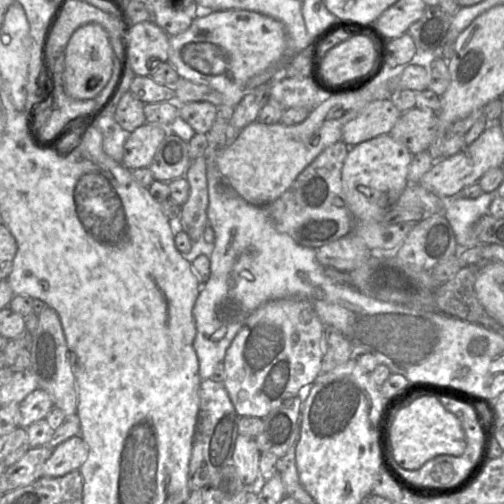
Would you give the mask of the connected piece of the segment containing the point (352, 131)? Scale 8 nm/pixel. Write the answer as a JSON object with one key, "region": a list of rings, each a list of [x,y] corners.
{"region":[[[391,99],[369,103],[361,113],[342,128],[342,141],[355,146],[383,134],[389,134],[402,112]]]}

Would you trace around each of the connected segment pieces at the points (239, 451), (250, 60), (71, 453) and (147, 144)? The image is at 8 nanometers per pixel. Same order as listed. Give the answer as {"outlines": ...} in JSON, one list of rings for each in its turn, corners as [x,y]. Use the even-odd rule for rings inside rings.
{"outlines":[[[[239,434],[233,452],[233,465],[245,486],[252,485],[260,477],[259,460],[260,451],[255,438]]],[[[249,10],[201,11],[191,26],[183,33],[170,37],[169,62],[181,79],[209,86],[223,97],[223,104],[217,107],[212,128],[207,133],[208,146],[205,152],[208,180],[217,174],[216,159],[220,150],[226,147],[225,130],[234,108],[248,92],[248,82],[257,74],[280,64],[286,59],[287,40],[282,22],[264,14]]],[[[80,435],[59,444],[44,464],[42,476],[60,477],[79,470],[88,455],[88,446]]],[[[148,122],[136,128],[124,144],[122,164],[130,170],[149,168],[168,131],[165,126]]]]}

